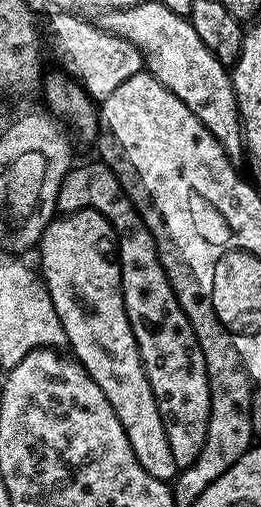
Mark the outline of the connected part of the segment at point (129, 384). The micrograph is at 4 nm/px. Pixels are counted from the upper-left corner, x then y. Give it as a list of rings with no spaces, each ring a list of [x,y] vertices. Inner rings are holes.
[[[93,207],[58,216],[45,228],[45,234],[39,242],[40,249],[39,273],[51,303],[58,312],[63,331],[66,332],[72,356],[84,367],[87,375],[91,375],[91,379],[99,383],[99,391],[107,395],[107,403],[115,407],[115,415],[119,415],[119,423],[123,423],[123,431],[127,431],[131,451],[135,451],[135,459],[139,459],[143,471],[147,471],[147,475],[155,475],[155,479],[160,481],[172,482],[179,470],[175,458],[171,456],[171,443],[167,443],[167,431],[163,427],[163,419],[159,415],[159,407],[155,403],[155,395],[151,391],[151,383],[141,361],[130,310],[129,313],[125,310],[125,293],[121,290],[121,265],[117,262],[119,245],[115,240],[113,224],[104,212]]]

